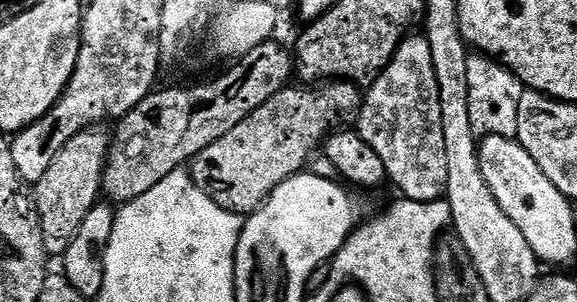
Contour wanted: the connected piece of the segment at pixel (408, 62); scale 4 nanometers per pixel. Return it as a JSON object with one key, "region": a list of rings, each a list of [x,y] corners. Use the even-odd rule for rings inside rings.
{"region":[[[412,44],[400,49],[402,53],[397,53],[393,60],[388,63],[386,70],[379,77],[375,77],[369,82],[368,88],[365,90],[362,98],[362,110],[356,118],[356,132],[364,139],[364,143],[368,143],[368,147],[372,147],[372,151],[376,151],[376,155],[380,155],[380,159],[384,159],[384,167],[386,168],[386,176],[399,189],[401,196],[408,201],[437,201],[445,198],[446,184],[448,183],[448,155],[444,147],[444,123],[442,122],[442,104],[440,103],[440,87],[436,80],[435,72],[428,72],[428,65],[433,63],[431,59],[431,51],[423,49],[423,44]]]}

